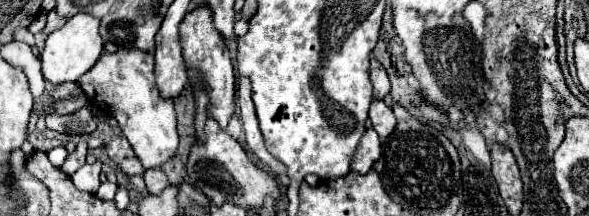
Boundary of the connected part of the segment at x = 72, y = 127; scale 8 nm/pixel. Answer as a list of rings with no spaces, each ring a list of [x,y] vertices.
[[[84,106],[82,110],[66,116],[48,114],[46,126],[50,130],[64,132],[64,134],[92,134],[96,130],[96,122],[94,122],[94,116],[90,114],[90,106]]]

